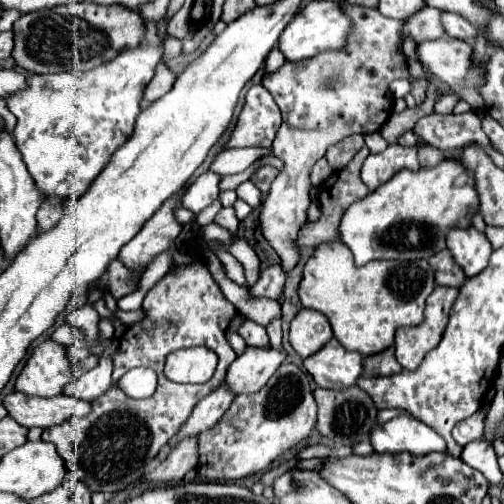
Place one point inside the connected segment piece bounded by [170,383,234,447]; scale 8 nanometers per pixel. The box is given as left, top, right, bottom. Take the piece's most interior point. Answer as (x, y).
(208, 411)

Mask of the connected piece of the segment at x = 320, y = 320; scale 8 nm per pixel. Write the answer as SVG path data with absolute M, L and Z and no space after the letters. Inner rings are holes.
M302 309L290 325L290 345L294 351L306 359L322 349L332 339L332 327L328 319L314 311L314 309Z

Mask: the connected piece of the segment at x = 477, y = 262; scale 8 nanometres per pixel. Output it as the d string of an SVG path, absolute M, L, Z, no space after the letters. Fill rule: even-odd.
M470 225L470 229L452 229L446 237L446 245L454 261L464 269L466 277L478 275L492 255L492 245L474 225Z

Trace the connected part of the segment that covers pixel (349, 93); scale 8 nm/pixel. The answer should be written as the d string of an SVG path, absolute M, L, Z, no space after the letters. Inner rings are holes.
M342 1L342 11L354 19L352 29L350 29L350 37L348 43L334 51L328 49L312 59L306 61L298 61L298 63L290 63L286 61L276 73L272 75L264 75L262 85L272 93L276 105L282 111L282 125L276 133L276 139L272 143L272 151L278 159L284 161L284 171L278 173L278 177L274 179L270 193L266 195L266 199L260 205L260 231L262 237L268 241L268 245L278 253L278 257L282 259L282 271L290 273L296 263L300 261L300 245L298 245L298 233L302 229L302 225L308 223L308 207L310 207L310 171L314 167L314 163L326 155L326 149L336 145L338 141L342 141L348 135L354 133L374 133L382 127L382 123L392 115L392 91L390 91L390 83L394 79L402 79L402 77L410 77L408 69L406 69L406 59L402 55L402 51L398 49L400 45L400 31L404 31L404 35L412 35L416 43L420 41L428 41L428 39L440 39L444 35L442 31L442 23L440 23L440 13L438 9L432 7L424 7L422 13L416 13L412 17L412 21L408 25L404 25L402 21L394 21L388 17L382 17L382 13L378 13L378 9L370 9L370 7L360 7L360 5L350 5L348 1Z

